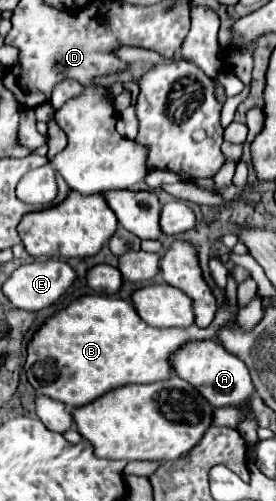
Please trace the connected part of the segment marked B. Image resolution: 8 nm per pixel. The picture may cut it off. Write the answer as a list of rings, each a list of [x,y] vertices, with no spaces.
[[[107,294],[82,296],[82,298],[74,300],[68,308],[56,312],[52,318],[48,318],[42,324],[42,328],[34,334],[32,342],[28,344],[28,358],[24,364],[24,372],[26,372],[28,382],[34,386],[34,390],[38,394],[58,400],[58,402],[66,404],[68,408],[80,408],[80,406],[86,406],[86,404],[94,402],[96,398],[104,396],[112,388],[120,388],[126,384],[152,384],[158,380],[168,380],[174,374],[170,356],[182,344],[214,338],[218,328],[222,328],[222,324],[226,324],[236,314],[238,314],[238,304],[230,304],[228,298],[224,296],[224,302],[222,302],[214,322],[208,328],[198,328],[196,324],[192,324],[188,330],[152,328],[138,316],[136,308],[128,300],[120,300],[114,295],[108,296]]]

